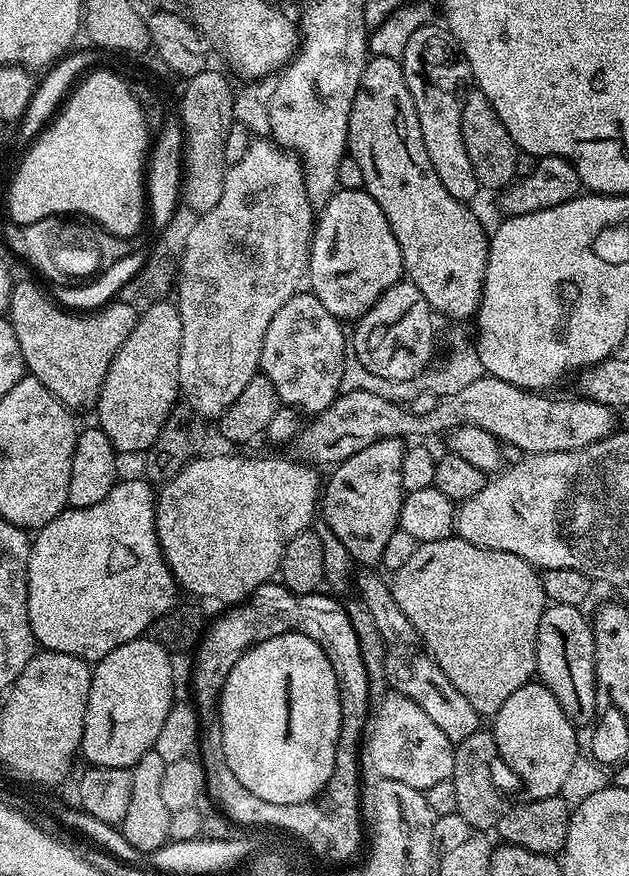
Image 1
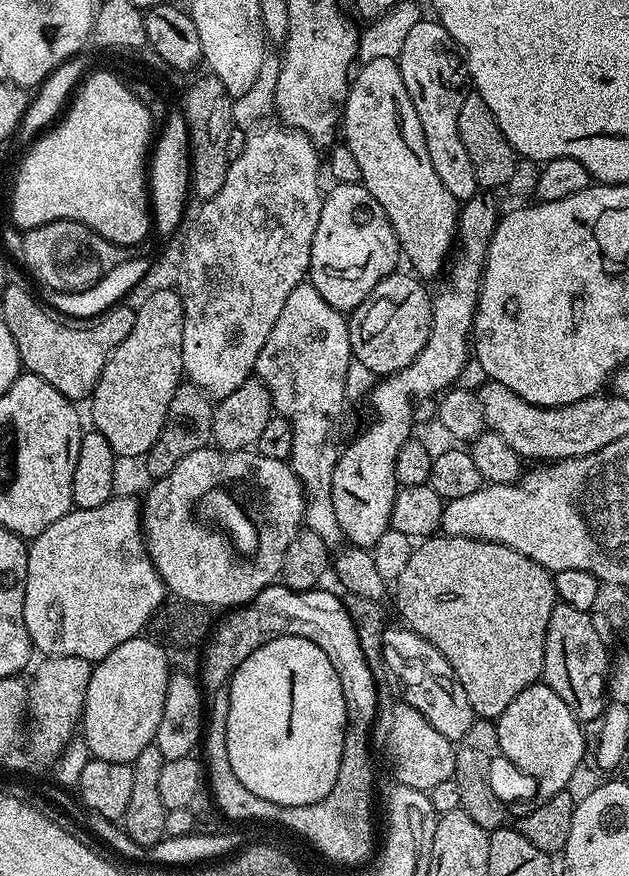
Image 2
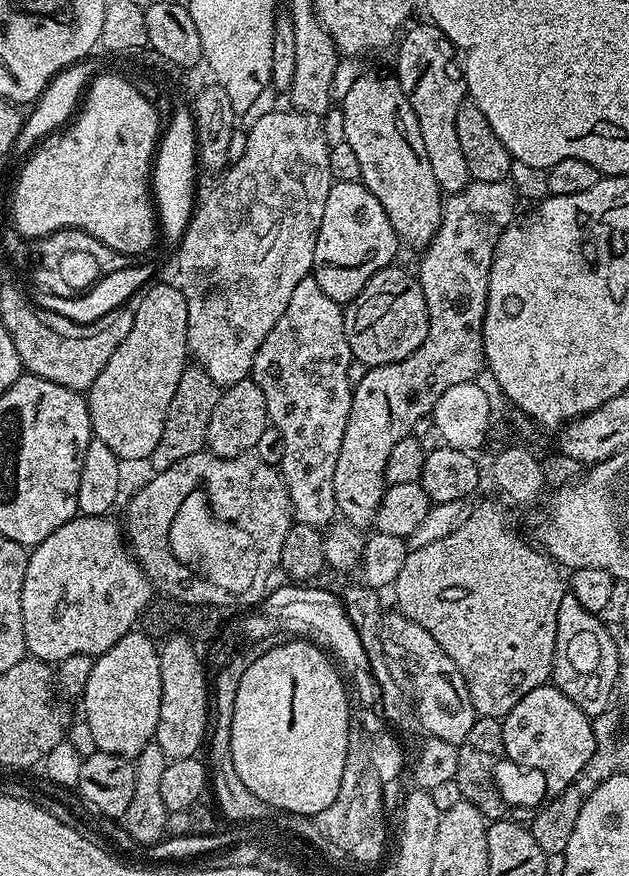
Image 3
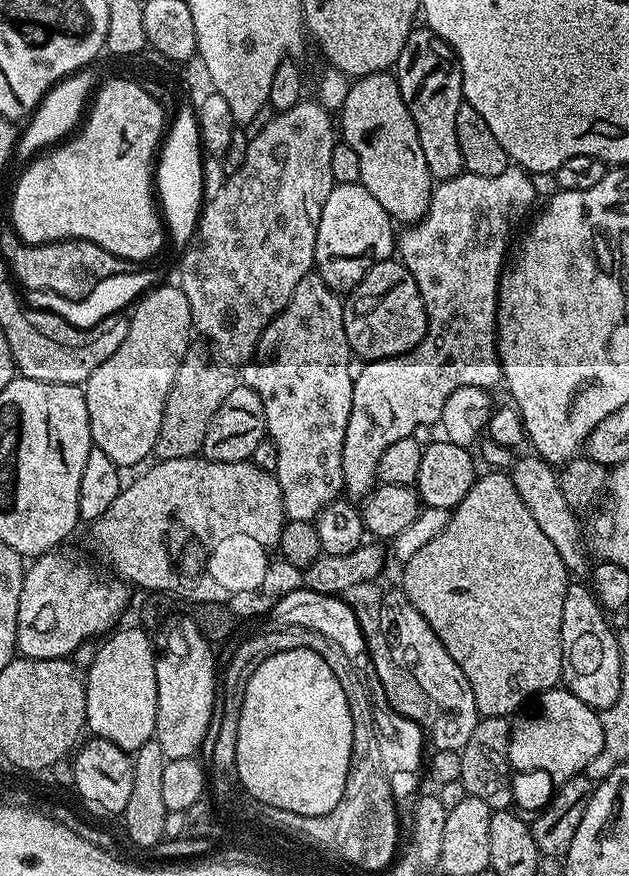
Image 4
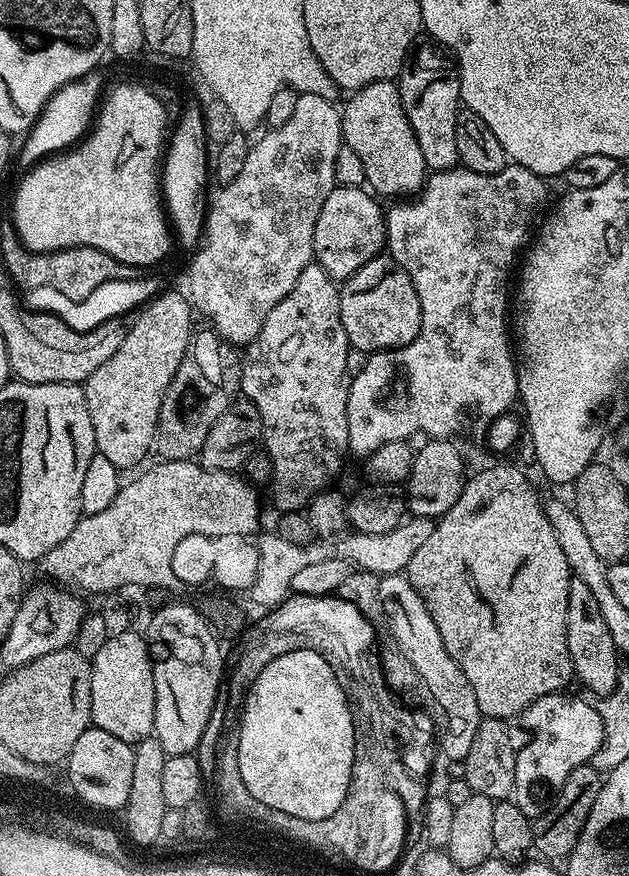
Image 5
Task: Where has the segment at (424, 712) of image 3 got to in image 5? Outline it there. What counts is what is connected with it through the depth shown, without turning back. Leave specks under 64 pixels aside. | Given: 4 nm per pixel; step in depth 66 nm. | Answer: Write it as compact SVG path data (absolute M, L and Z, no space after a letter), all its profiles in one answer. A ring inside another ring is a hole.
M395 572L380 577L378 598L382 598L382 610L386 632L392 635L391 643L400 655L405 656L418 670L422 682L430 686L430 694L434 694L434 702L441 720L438 720L438 752L448 762L463 762L466 754L470 754L470 745L474 743L474 734L478 734L478 726L482 719L478 710L478 698L474 698L474 690L470 690L470 682L466 682L466 674L446 654L446 646L442 642L442 634L438 634L438 626L434 626L434 618L426 610L426 602L414 590L407 575Z

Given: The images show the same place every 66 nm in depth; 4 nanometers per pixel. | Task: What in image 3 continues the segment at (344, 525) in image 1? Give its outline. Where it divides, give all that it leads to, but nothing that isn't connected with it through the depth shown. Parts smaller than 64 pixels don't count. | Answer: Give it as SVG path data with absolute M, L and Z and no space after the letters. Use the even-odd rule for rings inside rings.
M472 180L461 192L451 193L444 201L440 225L432 241L423 249L424 257L420 260L420 272L418 271L428 311L426 338L422 346L418 346L414 354L402 358L402 362L368 368L362 382L355 384L352 389L350 418L346 422L346 434L342 434L338 466L334 466L334 498L337 513L356 528L367 529L367 524L369 527L376 519L376 508L382 502L386 487L386 458L390 458L394 442L402 442L402 438L413 435L415 428L412 427L423 416L427 417L431 413L438 398L450 386L475 381L476 376L486 368L482 326L486 314L490 266L494 262L498 238L517 219L516 204L518 205L516 189L508 180Z

